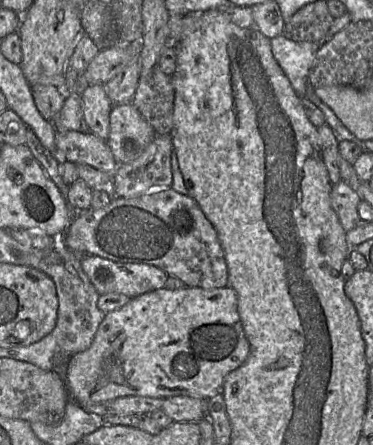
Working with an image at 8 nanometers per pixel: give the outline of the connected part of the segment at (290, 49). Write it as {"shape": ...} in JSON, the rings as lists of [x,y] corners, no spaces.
{"shape":[[[284,34],[271,40],[273,56],[299,97],[307,92],[307,77],[315,54],[320,45],[313,42],[297,42],[288,39]]]}

